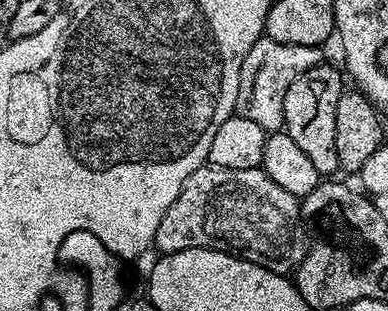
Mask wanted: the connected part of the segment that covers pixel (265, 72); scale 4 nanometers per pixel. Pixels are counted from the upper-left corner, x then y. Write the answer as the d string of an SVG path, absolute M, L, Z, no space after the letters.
M266 36L258 38L253 48L249 48L249 56L245 56L241 64L235 114L245 120L253 120L262 130L282 131L285 120L285 92L289 92L289 84L293 84L297 76L305 76L309 68L320 65L324 61L323 52L318 46L277 44L277 40Z

